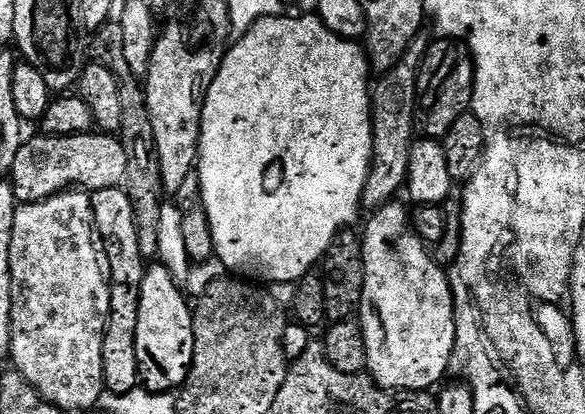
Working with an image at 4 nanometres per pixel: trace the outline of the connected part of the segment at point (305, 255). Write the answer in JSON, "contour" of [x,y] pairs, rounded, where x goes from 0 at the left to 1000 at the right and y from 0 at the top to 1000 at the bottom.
{"contour":[[[474,39],[470,43],[444,43],[432,63],[417,80],[414,92],[402,94],[391,109],[390,128],[385,130],[379,155],[373,164],[373,174],[366,184],[366,203],[359,203],[356,229],[349,234],[349,258],[345,261],[345,290],[342,292],[342,379],[338,384],[338,418],[342,425],[342,461],[345,464],[345,483],[352,502],[352,522],[359,531],[359,560],[366,570],[366,599],[369,601],[368,621],[381,638],[385,655],[395,657],[398,664],[409,667],[417,676],[443,676],[451,686],[468,681],[504,681],[511,684],[521,662],[535,650],[533,643],[549,630],[554,611],[564,599],[564,589],[581,565],[583,556],[597,553],[603,543],[614,517],[619,517],[615,476],[626,454],[626,425],[636,403],[636,229],[632,225],[632,196],[629,198],[629,179],[632,181],[632,162],[629,155],[629,133],[607,99],[581,92],[571,77],[564,77],[564,68],[557,68],[557,58],[550,58],[550,48],[538,39],[528,43],[492,43],[494,39]]]}

